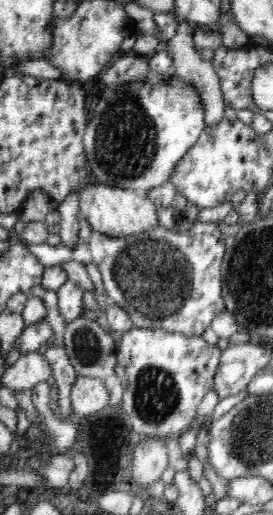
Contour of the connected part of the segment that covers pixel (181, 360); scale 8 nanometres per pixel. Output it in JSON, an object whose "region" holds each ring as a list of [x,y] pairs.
{"region":[[[135,328],[122,335],[117,349],[117,364],[114,373],[125,386],[126,396],[121,408],[130,420],[133,432],[145,437],[169,439],[181,435],[196,424],[196,409],[211,389],[219,367],[222,351],[217,345],[211,345],[197,335],[183,335],[179,332],[153,328]]]}

